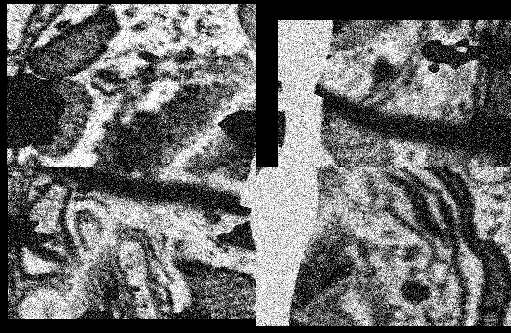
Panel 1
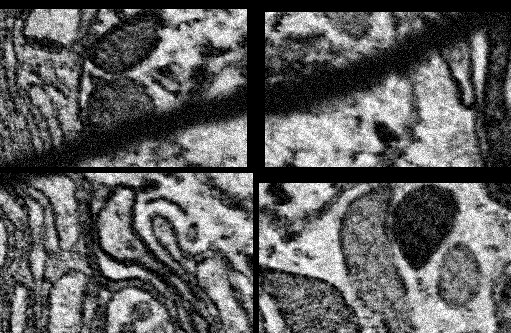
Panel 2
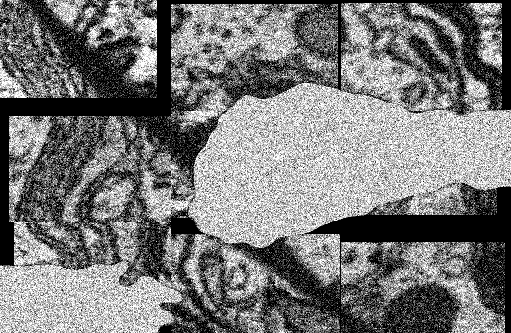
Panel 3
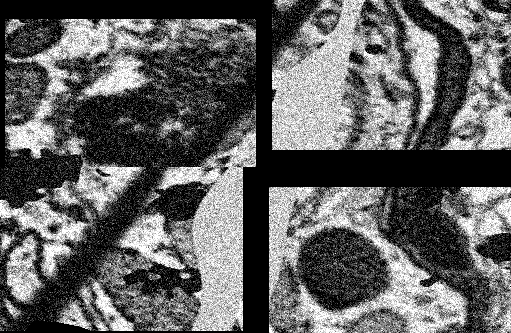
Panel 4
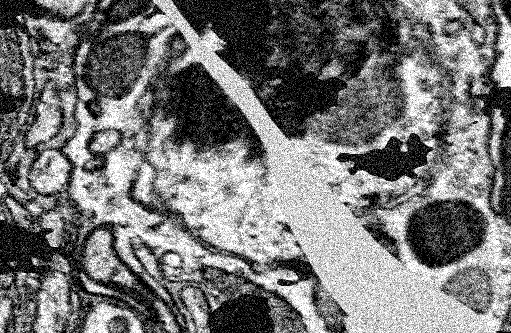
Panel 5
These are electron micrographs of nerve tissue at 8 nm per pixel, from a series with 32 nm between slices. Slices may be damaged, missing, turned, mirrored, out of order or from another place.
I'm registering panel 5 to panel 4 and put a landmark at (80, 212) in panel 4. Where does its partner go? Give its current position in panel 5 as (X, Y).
(159, 203)

